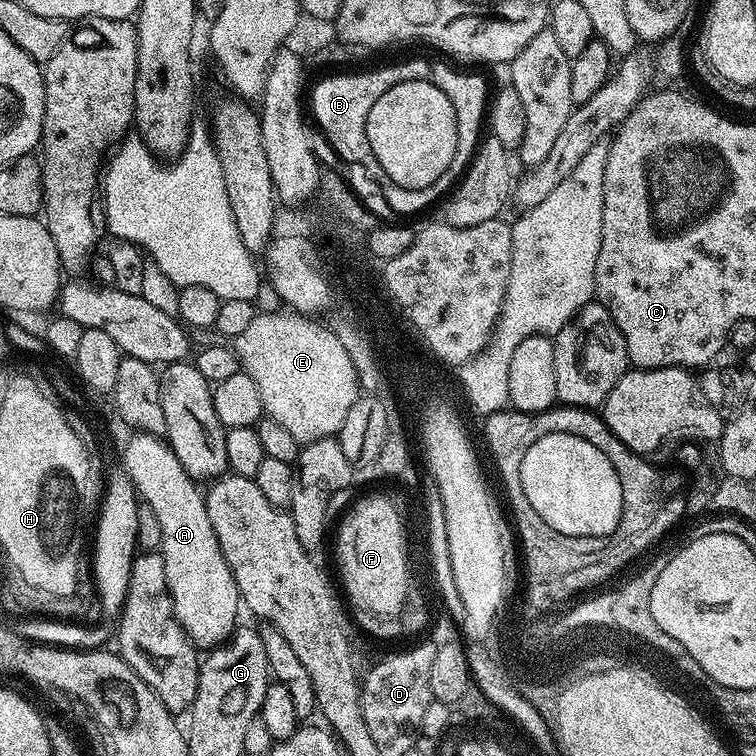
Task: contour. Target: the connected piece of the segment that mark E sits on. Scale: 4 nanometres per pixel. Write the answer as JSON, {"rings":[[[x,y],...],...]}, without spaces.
{"rings":[[[291,310],[283,311],[261,311],[247,330],[234,338],[234,347],[241,369],[254,378],[258,394],[262,394],[264,416],[279,422],[303,446],[327,436],[335,437],[339,433],[350,406],[354,406],[357,396],[361,395],[362,380],[354,362],[350,362],[350,354],[346,354],[343,339],[337,333],[335,336],[330,329],[323,328],[317,319],[301,316]]]}

